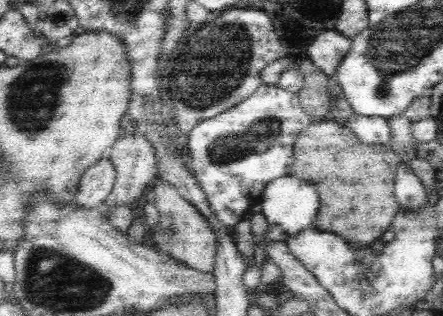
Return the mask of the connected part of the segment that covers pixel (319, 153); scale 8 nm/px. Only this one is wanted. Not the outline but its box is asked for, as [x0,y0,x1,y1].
[292,118,400,249]

